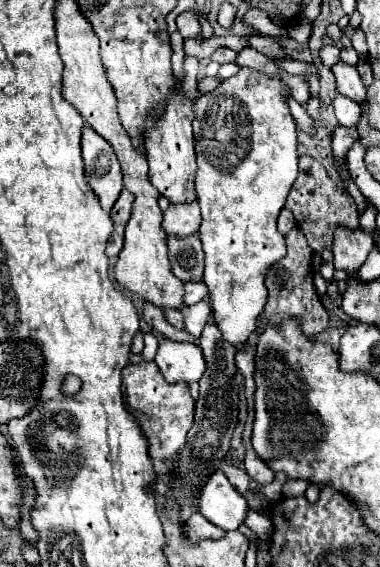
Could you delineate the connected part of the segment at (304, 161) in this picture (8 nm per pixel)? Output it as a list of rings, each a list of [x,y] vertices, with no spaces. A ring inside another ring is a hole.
[[[299,156],[299,176],[287,196],[285,208],[293,212],[295,220],[305,232],[309,246],[319,252],[323,248],[331,248],[333,228],[337,228],[337,224],[345,224],[349,228],[359,226],[359,212],[351,194],[345,192],[341,186],[337,186],[337,182],[333,182],[333,178],[327,174],[323,164],[311,156]]]

